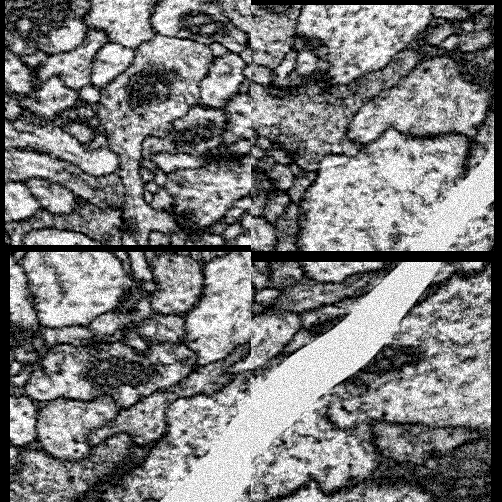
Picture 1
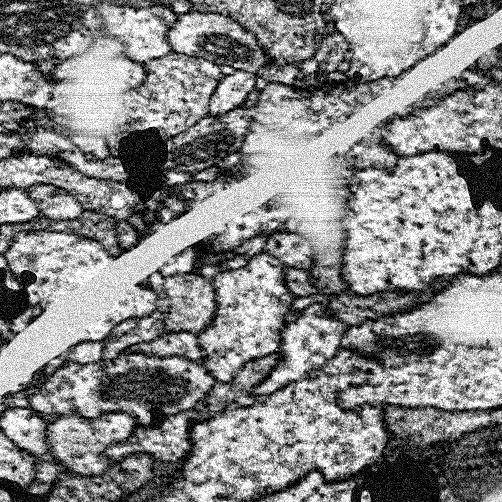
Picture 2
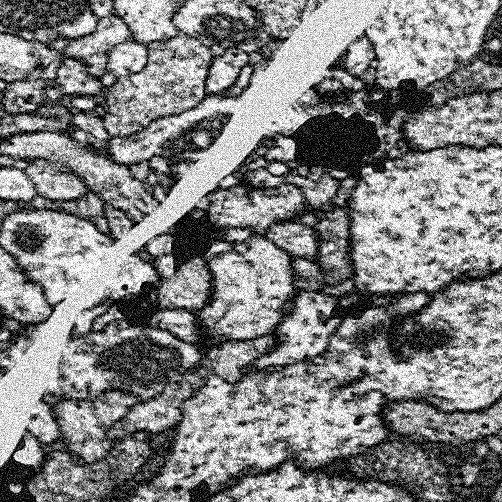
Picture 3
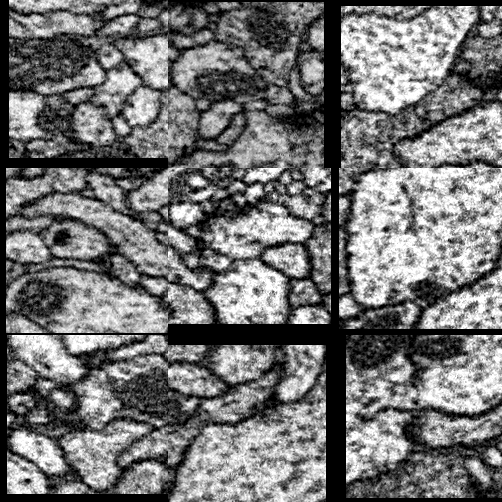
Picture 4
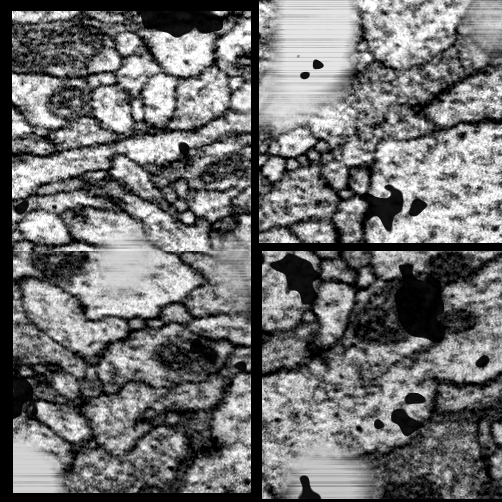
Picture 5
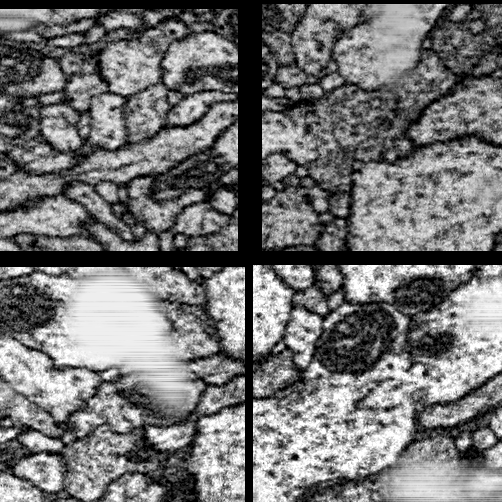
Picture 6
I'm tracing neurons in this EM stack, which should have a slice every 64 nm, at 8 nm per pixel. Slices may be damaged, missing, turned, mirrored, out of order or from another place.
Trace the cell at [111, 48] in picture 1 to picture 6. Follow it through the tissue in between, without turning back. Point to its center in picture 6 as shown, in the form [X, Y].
[107, 124]

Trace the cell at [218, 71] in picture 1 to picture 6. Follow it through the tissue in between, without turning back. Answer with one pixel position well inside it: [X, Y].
[192, 109]

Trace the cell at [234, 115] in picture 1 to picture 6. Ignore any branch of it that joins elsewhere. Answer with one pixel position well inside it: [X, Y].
[271, 171]

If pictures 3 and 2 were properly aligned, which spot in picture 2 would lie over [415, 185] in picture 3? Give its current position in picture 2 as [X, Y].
[414, 190]

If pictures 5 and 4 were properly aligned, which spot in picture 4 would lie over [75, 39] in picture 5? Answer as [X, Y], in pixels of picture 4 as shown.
[60, 53]

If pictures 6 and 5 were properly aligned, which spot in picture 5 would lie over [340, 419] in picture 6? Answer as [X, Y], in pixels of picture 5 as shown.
[369, 390]

